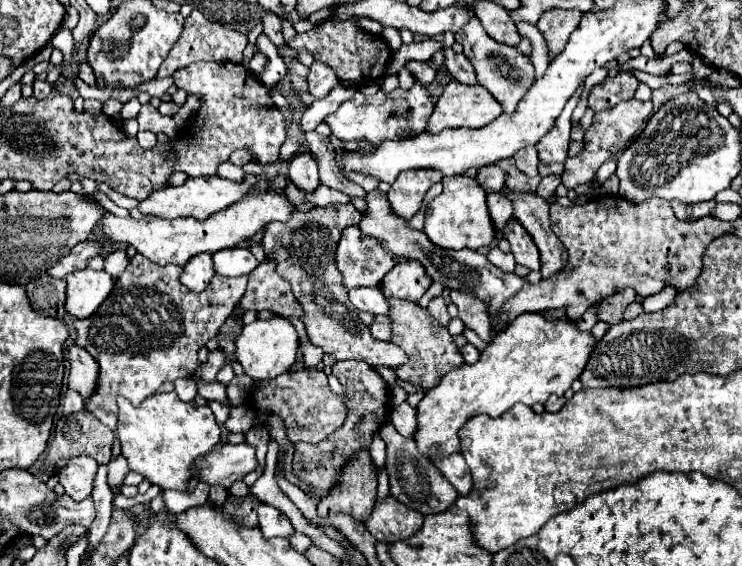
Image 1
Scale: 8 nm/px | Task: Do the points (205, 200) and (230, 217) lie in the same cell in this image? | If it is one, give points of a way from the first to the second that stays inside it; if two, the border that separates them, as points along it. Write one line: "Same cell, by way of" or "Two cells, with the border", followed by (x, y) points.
Two cells, with the border (154, 217), (169, 220), (189, 217), (205, 221), (218, 211), (223, 211), (226, 207), (232, 206), (232, 203), (237, 203), (240, 199), (247, 196)

